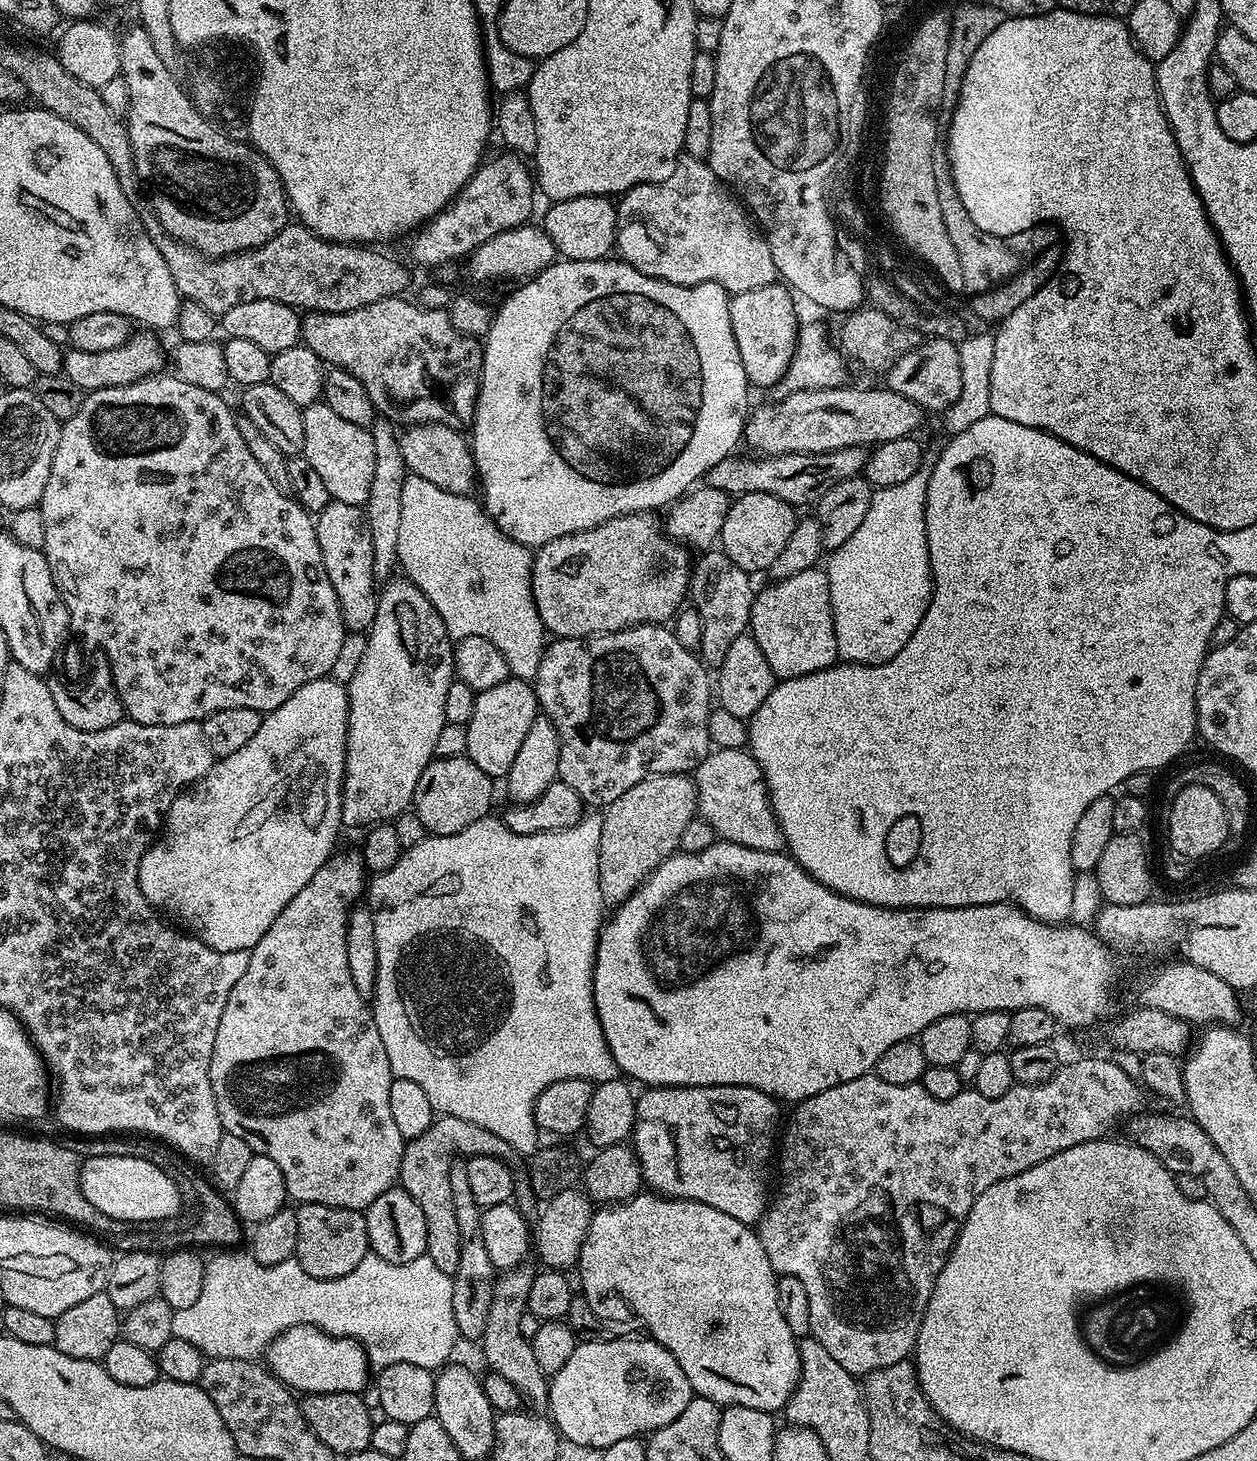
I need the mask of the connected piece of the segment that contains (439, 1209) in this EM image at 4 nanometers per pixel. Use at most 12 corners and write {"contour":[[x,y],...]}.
{"contour":[[440,1116],[407,1141],[399,1187],[426,1218],[426,1254],[458,1270],[462,1238],[450,1190],[456,1157],[507,1159],[508,1143]]}

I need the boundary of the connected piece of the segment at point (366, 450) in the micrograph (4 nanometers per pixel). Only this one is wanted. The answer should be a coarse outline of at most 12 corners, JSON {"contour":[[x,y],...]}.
{"contour":[[322,402],[303,414],[302,455],[331,499],[362,506],[371,431]]}

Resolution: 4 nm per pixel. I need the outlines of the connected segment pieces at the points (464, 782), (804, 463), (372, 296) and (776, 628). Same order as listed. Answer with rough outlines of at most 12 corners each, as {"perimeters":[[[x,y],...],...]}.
{"perimeters":[[[467,755],[433,758],[412,808],[425,833],[489,815],[493,777]],[[868,452],[727,456],[707,487],[793,506],[861,475]],[[139,213],[181,297],[218,318],[270,298],[353,312],[407,293],[372,246],[288,223],[213,258]],[[827,571],[755,593],[748,632],[777,681],[837,663]]]}

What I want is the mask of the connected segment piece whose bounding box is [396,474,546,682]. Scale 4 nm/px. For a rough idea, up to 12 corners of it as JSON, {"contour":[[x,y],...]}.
{"contour":[[405,476],[396,559],[453,641],[535,681],[533,553]]}

